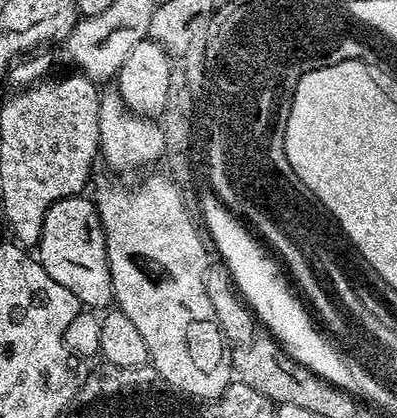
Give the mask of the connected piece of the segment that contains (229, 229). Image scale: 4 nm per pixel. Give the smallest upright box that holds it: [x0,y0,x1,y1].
[203,197,347,387]

